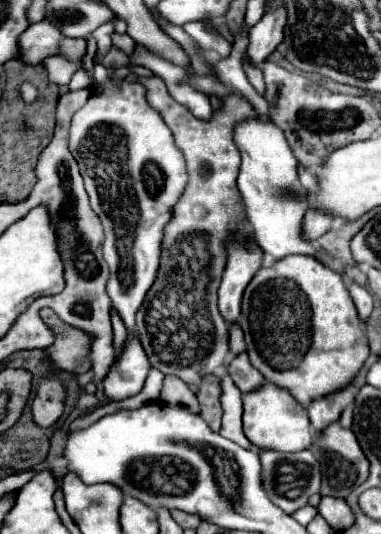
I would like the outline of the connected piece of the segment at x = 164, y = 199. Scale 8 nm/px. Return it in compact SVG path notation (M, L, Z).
M115 67L109 69L107 83L95 83L89 101L73 115L69 147L85 179L91 209L99 215L101 225L105 229L103 255L111 271L107 293L113 301L113 309L123 319L129 335L133 335L135 313L143 305L143 297L155 283L155 273L159 271L163 229L167 221L171 221L175 201L179 201L183 189L187 187L187 165L181 149L175 145L169 127L165 125L161 115L147 103L145 87L141 83L131 83L125 79L115 83L113 73Z

